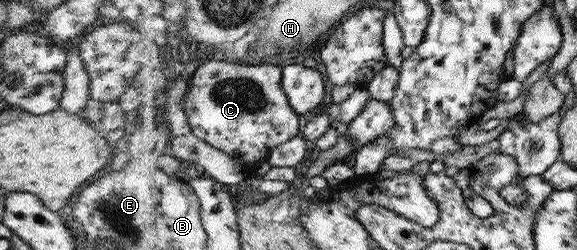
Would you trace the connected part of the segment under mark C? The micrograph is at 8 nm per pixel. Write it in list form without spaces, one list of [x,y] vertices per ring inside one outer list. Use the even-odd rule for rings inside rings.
[[[212,59],[205,61],[201,67],[194,73],[192,80],[190,81],[189,92],[187,94],[187,100],[185,102],[185,108],[190,117],[190,122],[194,131],[194,134],[201,137],[206,143],[209,143],[212,147],[226,151],[230,156],[233,156],[240,164],[243,169],[246,169],[249,177],[256,176],[256,170],[260,164],[265,161],[269,161],[271,152],[273,149],[283,146],[287,142],[298,137],[303,129],[301,122],[305,119],[290,102],[290,97],[287,95],[286,86],[284,83],[284,68],[281,68],[273,64],[263,63],[237,63],[227,62],[225,60]]]

